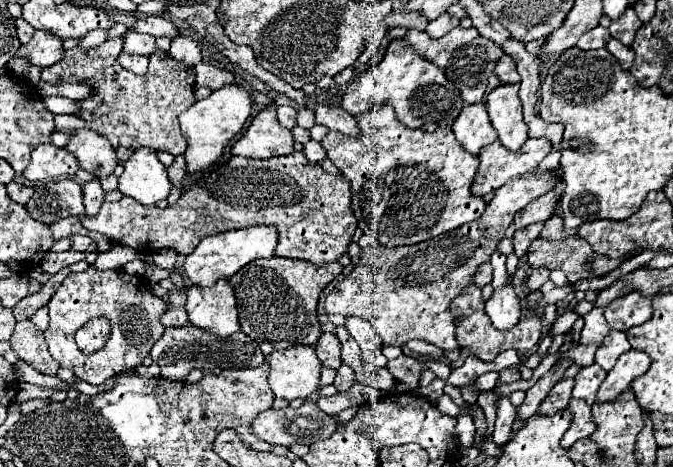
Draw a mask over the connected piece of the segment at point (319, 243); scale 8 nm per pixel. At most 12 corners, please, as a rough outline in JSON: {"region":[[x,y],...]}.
{"region":[[303,153],[231,157],[175,205],[105,201],[83,227],[141,253],[279,233],[275,255],[337,261],[351,187]]}

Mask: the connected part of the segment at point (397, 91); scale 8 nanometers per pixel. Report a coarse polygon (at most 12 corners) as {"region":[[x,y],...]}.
{"region":[[401,39],[345,89],[351,115],[391,105],[433,133],[463,109],[459,89]]}

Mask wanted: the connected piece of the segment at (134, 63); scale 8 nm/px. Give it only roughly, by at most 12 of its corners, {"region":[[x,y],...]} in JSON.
{"region":[[117,57],[119,65],[137,75],[147,73],[149,57]]}

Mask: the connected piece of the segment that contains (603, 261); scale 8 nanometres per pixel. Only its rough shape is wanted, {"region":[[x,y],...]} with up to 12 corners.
{"region":[[577,235],[535,239],[531,267],[561,269],[569,283],[619,265]]}

